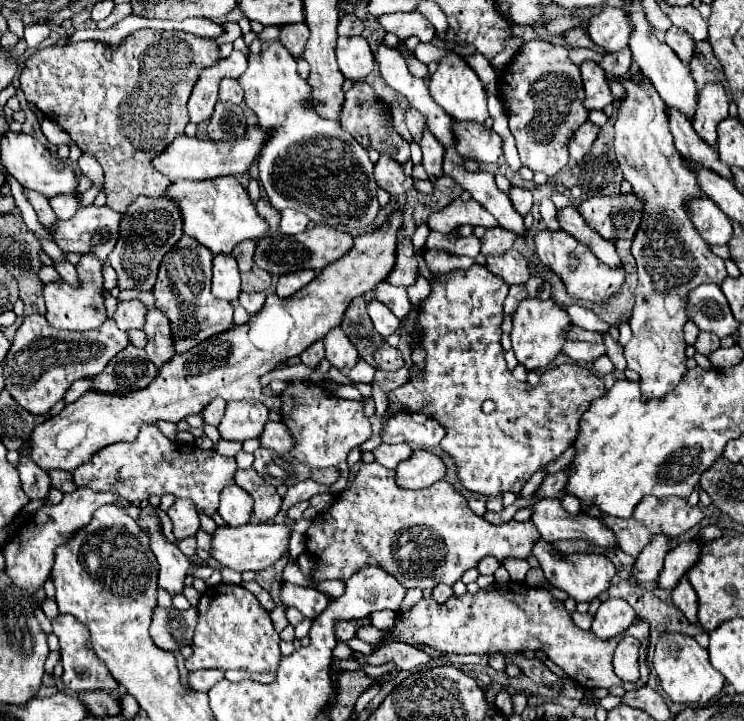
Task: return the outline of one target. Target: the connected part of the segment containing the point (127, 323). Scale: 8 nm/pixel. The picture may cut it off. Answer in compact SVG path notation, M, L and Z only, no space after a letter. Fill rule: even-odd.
M140 300L118 302L118 308L112 316L120 330L132 330L144 326L144 304Z

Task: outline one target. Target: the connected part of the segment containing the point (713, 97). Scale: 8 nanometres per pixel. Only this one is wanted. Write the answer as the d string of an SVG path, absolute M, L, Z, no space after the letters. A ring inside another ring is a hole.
M708 82L698 94L698 108L694 114L694 130L710 146L716 146L716 126L728 118L728 98L722 84Z

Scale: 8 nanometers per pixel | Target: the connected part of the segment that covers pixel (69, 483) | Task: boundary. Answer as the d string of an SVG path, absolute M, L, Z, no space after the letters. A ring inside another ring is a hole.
M52 470L52 474L48 474L52 480L52 486L58 488L60 492L74 492L78 486L74 484L72 472L64 472L64 470Z

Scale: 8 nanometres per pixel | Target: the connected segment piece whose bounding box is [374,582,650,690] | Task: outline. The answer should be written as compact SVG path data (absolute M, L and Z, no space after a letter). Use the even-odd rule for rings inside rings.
M522 582L492 584L482 588L478 594L452 596L446 604L438 604L434 598L422 598L414 608L398 612L394 626L388 630L386 642L374 644L374 650L384 644L400 642L408 646L430 646L444 654L512 654L524 650L542 650L554 664L558 664L568 678L576 680L582 688L612 688L622 686L624 690L636 690L646 684L646 650L650 646L650 624L636 620L630 630L622 636L634 636L642 642L640 646L640 678L636 682L624 682L616 676L612 666L614 648L620 636L612 640L600 640L592 632L580 630L564 608L564 602L556 600L544 588L528 588Z

